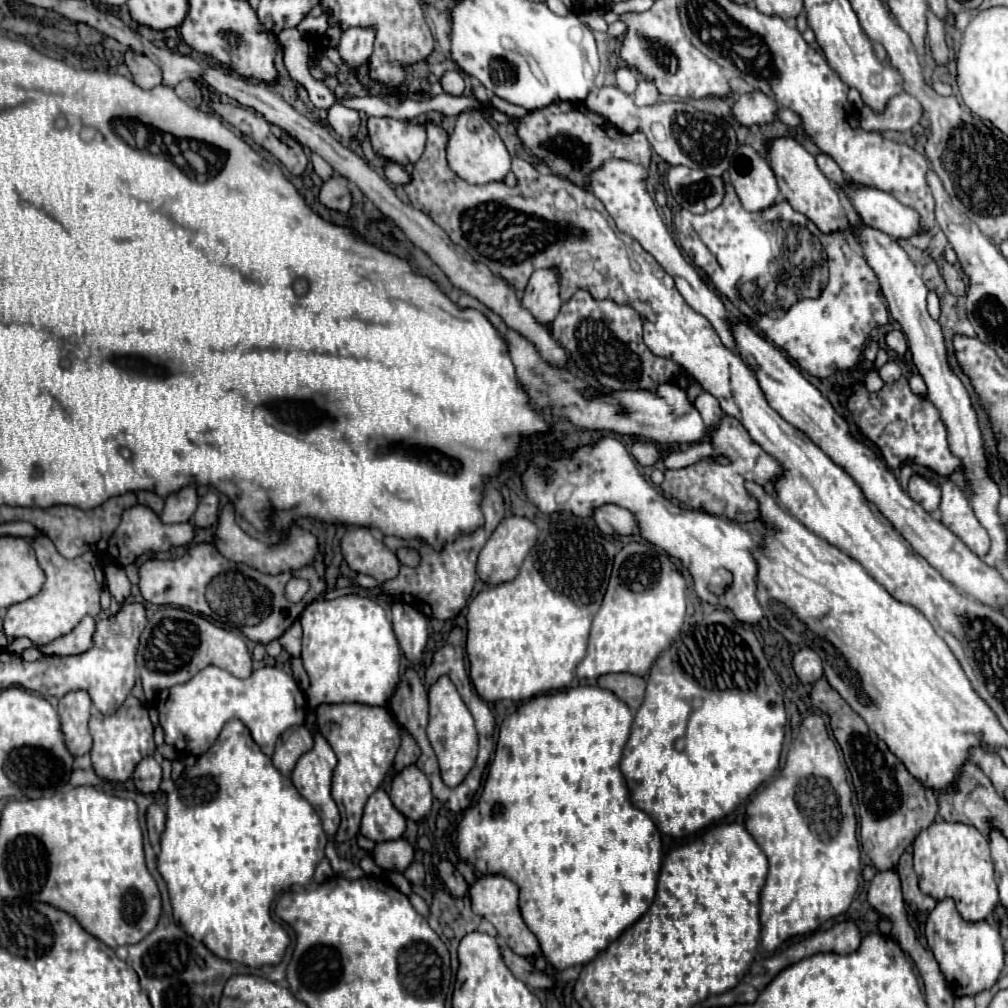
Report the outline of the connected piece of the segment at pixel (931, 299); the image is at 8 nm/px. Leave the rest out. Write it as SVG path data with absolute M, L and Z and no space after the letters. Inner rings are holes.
M929 291L927 295L927 309L931 317L938 321L941 310L940 310L940 301L936 293Z

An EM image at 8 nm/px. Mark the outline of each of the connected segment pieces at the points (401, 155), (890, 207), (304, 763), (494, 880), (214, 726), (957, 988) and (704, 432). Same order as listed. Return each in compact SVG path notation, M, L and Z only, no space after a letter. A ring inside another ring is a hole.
M368 117L368 137L376 155L408 165L416 163L424 151L426 125L408 119Z
M854 181L844 185L842 191L864 225L896 239L908 239L920 231L918 213L890 197L890 193Z
M320 731L314 733L314 747L310 751L306 751L296 767L292 769L292 783L294 787L298 789L298 793L316 809L316 813L322 817L322 825L326 829L328 835L334 835L336 833L336 827L338 827L338 821L340 821L340 815L338 815L338 807L330 795L330 779L332 779L332 769L336 765L336 755L330 747L330 743L322 737Z
M484 875L484 877L478 877L472 885L470 885L470 891L468 891L468 897L470 897L470 903L472 903L472 911L484 919L488 919L500 939L516 953L516 955L522 955L522 957L528 957L528 955L534 955L540 947L538 947L538 939L534 937L534 933L526 927L526 923L522 921L522 915L520 915L520 909L518 909L518 887L502 877L502 875Z
M206 667L202 671L198 671L188 683L182 685L174 685L170 689L170 695L166 699L164 705L164 715L160 717L160 725L164 729L164 741L168 745L174 745L178 751L186 751L190 749L192 755L202 755L208 751L208 747L216 741L220 729L226 725L226 721L230 719L240 719L248 729L250 735L254 737L256 745L266 753L272 755L274 751L274 743L280 737L282 731L286 731L288 727L294 725L302 725L306 717L306 699L302 689L298 687L298 683L294 681L294 677L290 673L286 673L280 667L262 667L252 671L252 675L248 679L238 679L234 675L230 675L228 671L220 669L220 667Z
M944 899L930 913L924 933L928 939L928 947L934 953L954 997L974 997L976 993L986 991L996 983L1004 967L1004 947L998 931L988 921L966 923L956 911L954 901Z
M462 295L458 299L458 305L460 307L474 307L474 309L482 311L492 321L492 325L506 335L510 357L512 357L512 363L516 365L518 379L524 383L530 399L534 401L534 405L538 409L550 409L554 417L564 415L574 425L582 425L588 429L606 429L606 431L616 431L616 433L630 433L630 435L636 435L636 437L646 439L646 441L656 441L660 445L690 445L690 443L698 443L698 441L708 437L708 427L704 425L700 411L688 399L686 391L680 389L678 385L662 383L662 385L658 385L656 391L648 391L648 389L618 391L618 393L612 393L612 395L606 395L606 397L600 397L594 401L586 401L580 395L580 389L586 387L586 383L580 377L572 375L570 371L560 371L560 369L554 369L548 363L544 363L540 359L540 355L536 353L532 343L528 343L516 331L508 329L504 325L504 321L496 313L486 309L478 299L474 299L470 295Z

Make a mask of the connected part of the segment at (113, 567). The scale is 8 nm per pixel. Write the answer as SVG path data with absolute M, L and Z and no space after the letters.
M110 563L106 565L104 569L104 575L106 575L106 589L110 591L110 595L122 603L126 597L130 597L130 581L126 577L126 573L122 571L122 567L118 563Z

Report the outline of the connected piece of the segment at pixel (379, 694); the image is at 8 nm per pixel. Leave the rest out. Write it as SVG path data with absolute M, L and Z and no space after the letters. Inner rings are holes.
M344 595L332 601L314 601L300 615L300 623L304 629L302 663L310 677L306 697L312 709L318 709L318 705L324 703L364 703L378 707L384 707L388 703L388 697L392 695L400 675L400 645L394 635L392 623L388 621L386 611L378 601L360 595Z

